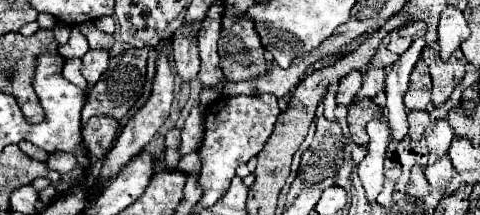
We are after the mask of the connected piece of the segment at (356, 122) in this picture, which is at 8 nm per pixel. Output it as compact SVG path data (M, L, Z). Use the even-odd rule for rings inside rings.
M362 100L362 102L354 102L348 108L348 126L350 126L350 140L366 146L368 144L368 132L366 132L366 124L374 118L378 118L378 104L374 100Z

